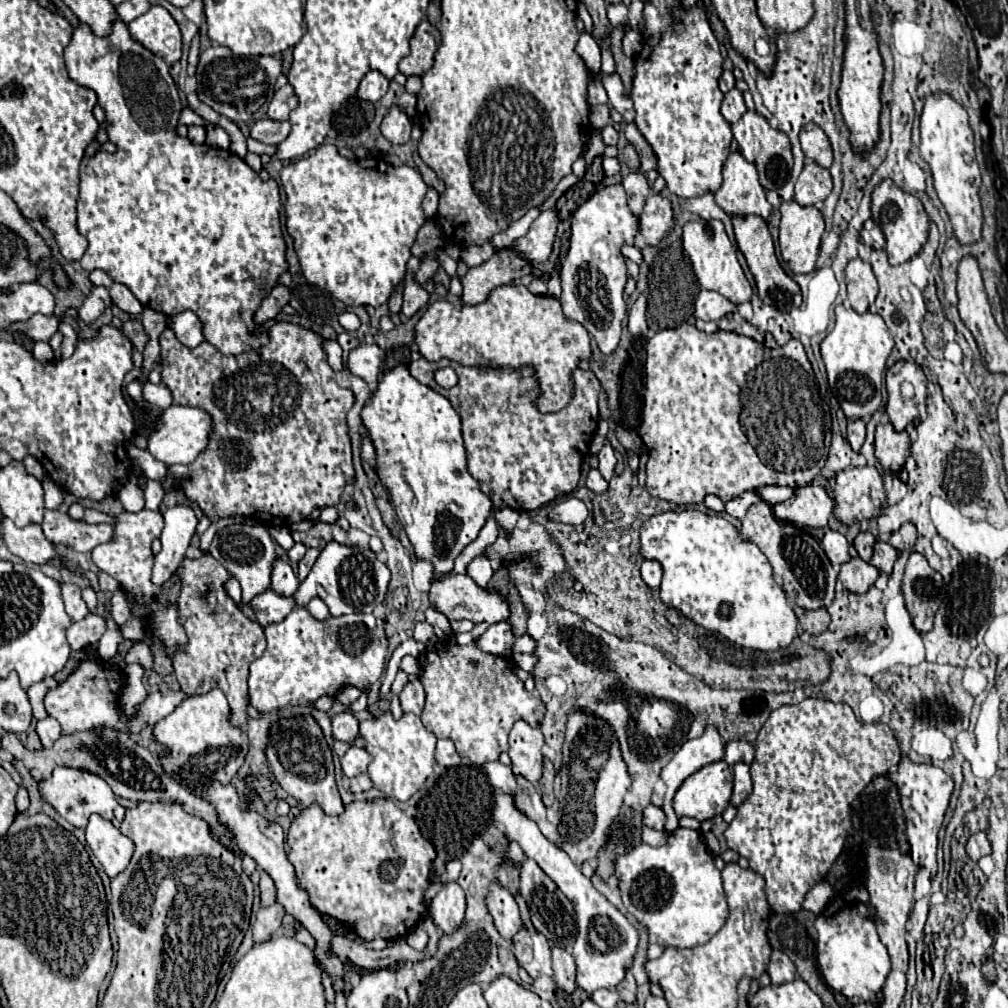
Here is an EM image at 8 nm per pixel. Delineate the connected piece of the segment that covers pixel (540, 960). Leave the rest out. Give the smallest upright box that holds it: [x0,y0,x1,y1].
[512,925,552,979]

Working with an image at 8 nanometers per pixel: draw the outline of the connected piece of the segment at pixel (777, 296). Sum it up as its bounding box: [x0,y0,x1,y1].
[732,217,800,311]

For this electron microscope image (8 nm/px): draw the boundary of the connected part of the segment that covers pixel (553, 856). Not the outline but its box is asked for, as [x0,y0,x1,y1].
[494,793,640,993]

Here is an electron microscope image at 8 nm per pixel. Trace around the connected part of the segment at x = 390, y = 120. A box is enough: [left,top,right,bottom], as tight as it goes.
[382,107,412,145]

